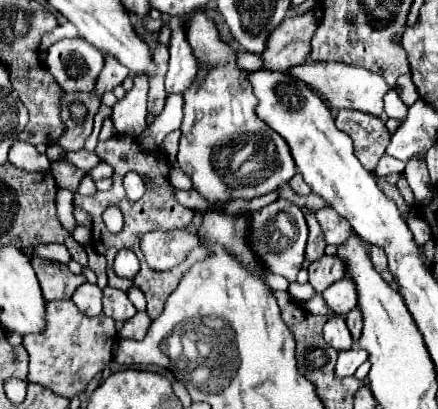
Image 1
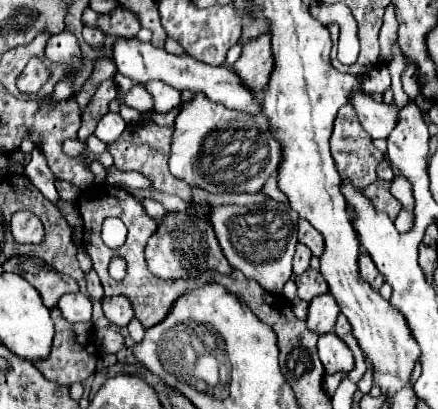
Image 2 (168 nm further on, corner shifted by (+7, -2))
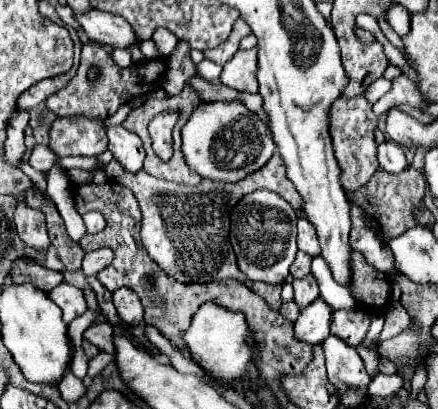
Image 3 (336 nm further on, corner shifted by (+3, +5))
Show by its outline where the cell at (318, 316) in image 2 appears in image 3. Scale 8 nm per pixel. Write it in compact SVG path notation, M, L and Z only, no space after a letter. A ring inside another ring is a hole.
M317 298L309 308L303 308L301 316L295 320L297 338L309 344L321 344L329 336L331 314L333 308L323 298Z

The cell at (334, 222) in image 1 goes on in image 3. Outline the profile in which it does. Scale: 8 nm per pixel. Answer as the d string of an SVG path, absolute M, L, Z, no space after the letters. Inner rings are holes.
M299 218L297 222L297 246L309 256L319 256L319 242L317 242L317 232L313 232L313 224L309 224L307 218Z

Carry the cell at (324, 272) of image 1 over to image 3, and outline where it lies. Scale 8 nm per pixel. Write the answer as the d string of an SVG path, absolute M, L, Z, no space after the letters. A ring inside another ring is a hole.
M309 274L301 280L293 280L293 288L295 288L295 302L301 308L309 306L313 300L319 298L319 284L317 284L317 278L313 274Z

